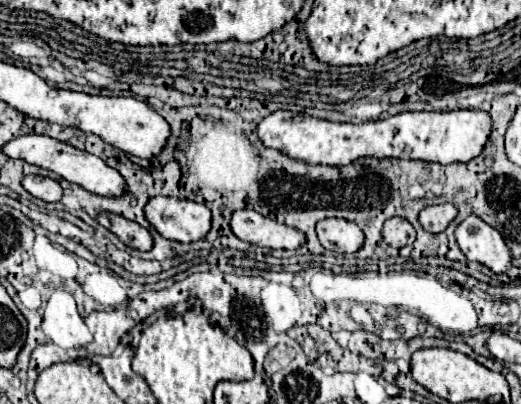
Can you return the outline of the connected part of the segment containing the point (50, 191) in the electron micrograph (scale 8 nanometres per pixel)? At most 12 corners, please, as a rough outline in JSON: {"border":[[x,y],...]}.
{"border":[[26,176],[22,186],[44,202],[58,202],[62,186],[46,176]]}

